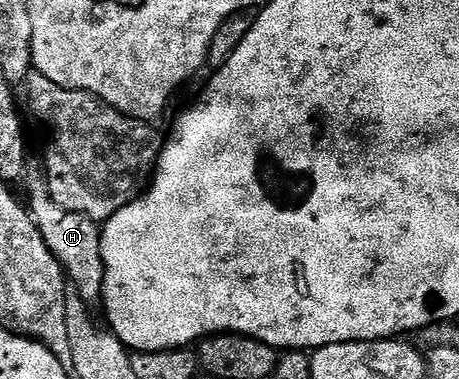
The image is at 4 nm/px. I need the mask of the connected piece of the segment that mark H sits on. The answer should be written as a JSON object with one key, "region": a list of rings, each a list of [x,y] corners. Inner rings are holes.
{"region":[[[31,168],[24,178],[25,185],[26,193],[30,196],[30,218],[36,223],[44,243],[48,243],[48,251],[52,251],[52,255],[56,255],[56,259],[62,264],[62,272],[65,273],[73,292],[87,303],[101,302],[106,268],[102,258],[102,230],[99,222],[83,213],[73,213],[60,207],[60,203],[52,199],[50,184],[46,182],[45,168]]]}

